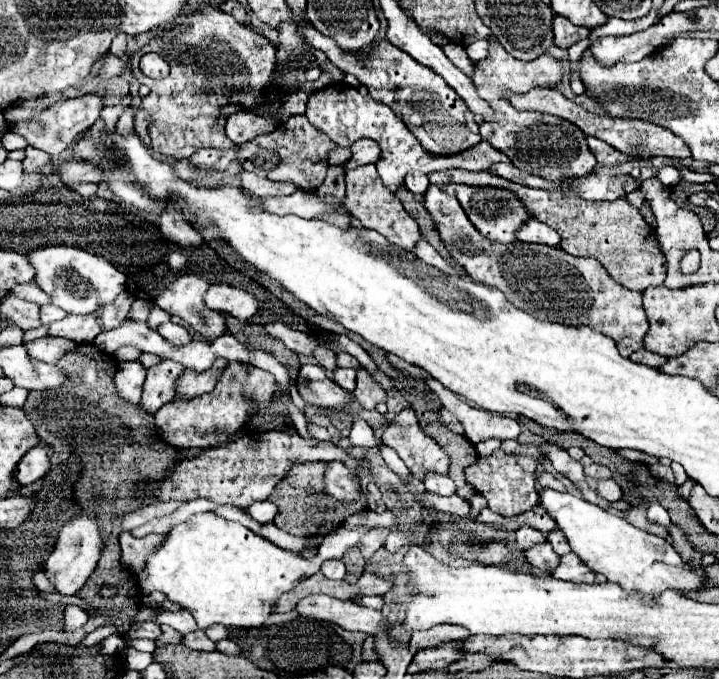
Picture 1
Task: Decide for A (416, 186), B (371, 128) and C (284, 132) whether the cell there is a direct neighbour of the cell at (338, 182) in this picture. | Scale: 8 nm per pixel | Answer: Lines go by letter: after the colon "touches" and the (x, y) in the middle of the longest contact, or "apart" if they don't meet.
A: apart
B: apart
C: touches (324, 178)

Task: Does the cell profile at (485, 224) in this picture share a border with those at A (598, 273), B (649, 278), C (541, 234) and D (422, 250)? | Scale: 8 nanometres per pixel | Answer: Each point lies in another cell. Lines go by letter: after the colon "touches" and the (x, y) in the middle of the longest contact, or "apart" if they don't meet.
A: touches (472, 222)
B: touches (496, 187)
C: touches (520, 227)
D: apart

